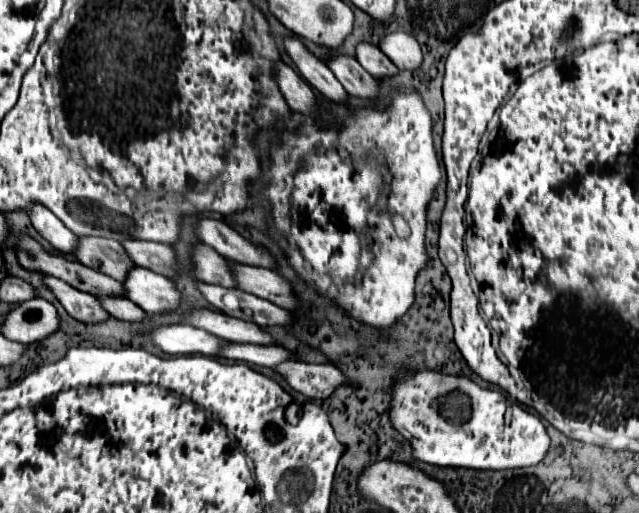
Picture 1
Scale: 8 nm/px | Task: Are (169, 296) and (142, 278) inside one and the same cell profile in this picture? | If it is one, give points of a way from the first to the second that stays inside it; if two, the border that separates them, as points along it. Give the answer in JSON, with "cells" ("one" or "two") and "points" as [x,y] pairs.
{"cells":"one","points":[[156,292]]}

